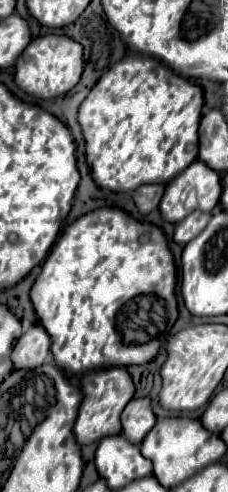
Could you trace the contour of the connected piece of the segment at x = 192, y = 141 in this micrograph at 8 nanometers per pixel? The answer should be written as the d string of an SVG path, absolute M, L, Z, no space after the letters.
M128 55L108 69L80 105L78 123L86 139L86 161L98 187L110 191L136 191L142 185L170 183L198 159L198 125L202 117L202 89L176 75L154 57Z

